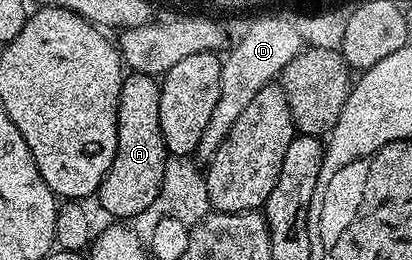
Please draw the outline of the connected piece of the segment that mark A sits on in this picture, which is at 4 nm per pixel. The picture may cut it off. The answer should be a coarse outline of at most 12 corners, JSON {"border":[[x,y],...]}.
{"border":[[159,82],[121,84],[117,152],[97,199],[134,220],[163,187]]}

